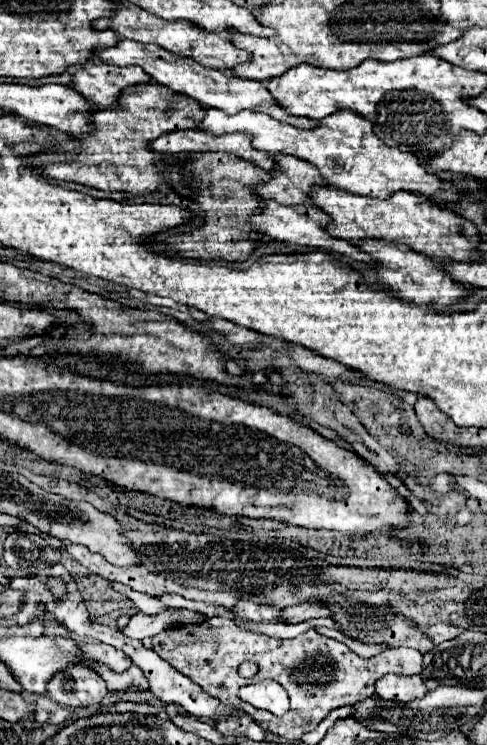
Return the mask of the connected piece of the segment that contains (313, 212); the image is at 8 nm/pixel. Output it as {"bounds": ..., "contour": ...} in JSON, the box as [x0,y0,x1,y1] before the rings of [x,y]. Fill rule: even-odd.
{"bounds":[251,200,331,250],"contour":[[[267,200],[265,208],[257,216],[251,218],[251,226],[255,230],[271,236],[277,242],[313,246],[313,248],[323,248],[323,250],[327,250],[327,240],[331,238],[327,232],[329,224],[331,224],[331,218],[317,206],[281,206],[275,200]]]}

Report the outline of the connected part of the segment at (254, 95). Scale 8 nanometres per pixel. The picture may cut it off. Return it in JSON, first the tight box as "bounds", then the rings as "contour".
{"bounds":[95,40,319,128],"contour":[[[121,40],[113,48],[97,50],[95,56],[101,58],[103,62],[113,64],[113,66],[141,66],[157,84],[163,84],[163,86],[167,86],[167,88],[171,88],[179,94],[187,94],[187,96],[195,98],[199,104],[209,106],[209,108],[217,108],[225,114],[237,114],[241,110],[253,110],[253,112],[265,112],[279,122],[293,124],[295,128],[317,128],[319,126],[319,122],[315,122],[315,120],[297,118],[297,116],[287,114],[283,108],[279,108],[277,100],[269,94],[269,90],[265,88],[263,82],[243,80],[243,78],[237,78],[237,76],[227,76],[219,70],[203,68],[201,64],[185,60],[183,56],[171,56],[171,52],[159,48],[157,44],[141,44],[141,42],[135,42],[135,40]]]}

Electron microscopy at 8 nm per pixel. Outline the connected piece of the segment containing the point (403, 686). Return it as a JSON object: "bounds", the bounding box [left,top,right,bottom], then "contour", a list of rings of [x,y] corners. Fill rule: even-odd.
{"bounds":[377,676,427,702],"contour":[[[383,676],[377,680],[377,694],[383,700],[395,700],[395,702],[411,702],[417,698],[423,698],[427,694],[427,686],[423,684],[421,676]]]}

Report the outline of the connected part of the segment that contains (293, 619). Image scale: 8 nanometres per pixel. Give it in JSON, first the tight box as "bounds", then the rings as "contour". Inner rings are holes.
{"bounds":[281,602,329,624],"contour":[[[299,602],[295,606],[283,608],[283,614],[281,614],[281,618],[287,624],[299,624],[311,618],[325,618],[325,616],[329,616],[327,608],[323,608],[321,604],[311,604],[311,602]]]}

